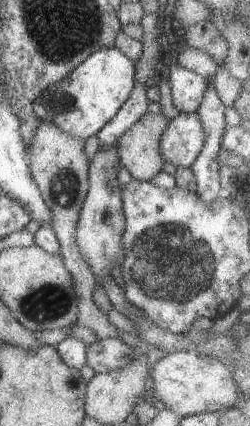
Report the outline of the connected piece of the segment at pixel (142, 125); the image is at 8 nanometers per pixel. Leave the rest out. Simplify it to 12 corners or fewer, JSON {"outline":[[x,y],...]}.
{"outline":[[147,112],[117,140],[133,179],[152,181],[164,160],[167,124]]}

